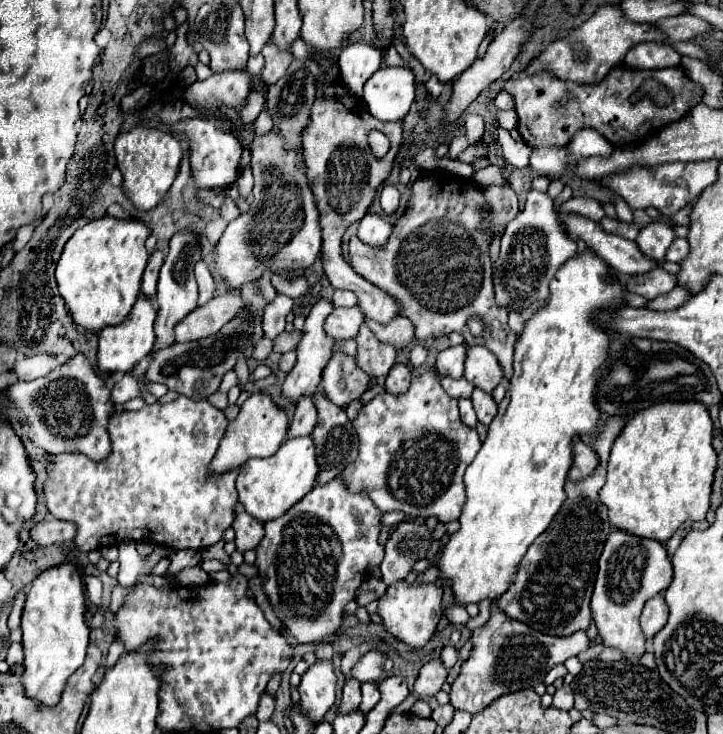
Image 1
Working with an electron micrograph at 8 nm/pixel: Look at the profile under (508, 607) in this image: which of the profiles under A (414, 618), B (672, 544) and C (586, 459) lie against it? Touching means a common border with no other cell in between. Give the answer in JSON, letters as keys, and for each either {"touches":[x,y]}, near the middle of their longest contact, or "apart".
{"A":"apart","B":"apart","C":{"touches":[593,471]}}

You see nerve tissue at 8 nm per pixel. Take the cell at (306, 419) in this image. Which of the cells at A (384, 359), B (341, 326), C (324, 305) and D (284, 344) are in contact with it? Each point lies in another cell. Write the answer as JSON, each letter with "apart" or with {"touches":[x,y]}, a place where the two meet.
{"A":"apart","B":"apart","C":{"touches":[303,395]},"D":"apart"}

